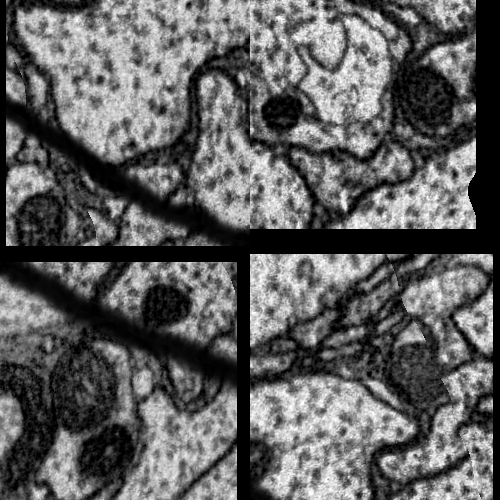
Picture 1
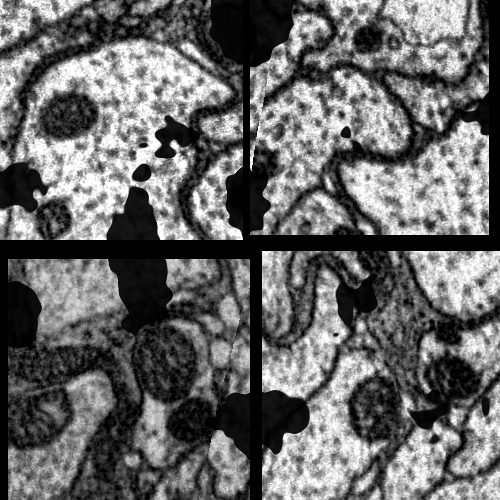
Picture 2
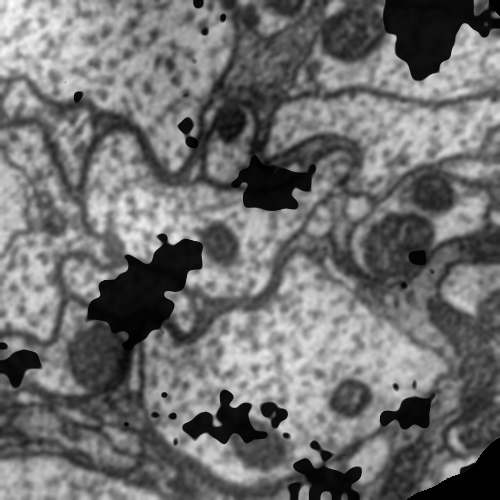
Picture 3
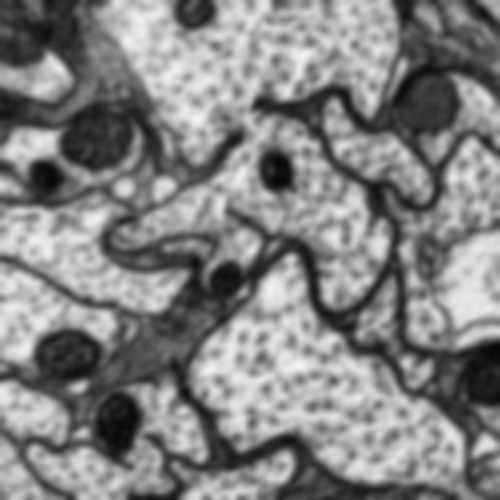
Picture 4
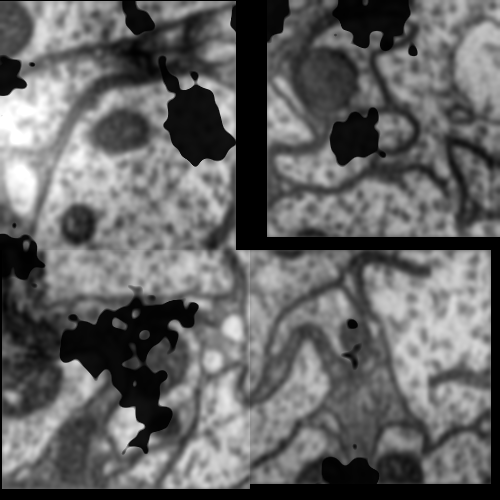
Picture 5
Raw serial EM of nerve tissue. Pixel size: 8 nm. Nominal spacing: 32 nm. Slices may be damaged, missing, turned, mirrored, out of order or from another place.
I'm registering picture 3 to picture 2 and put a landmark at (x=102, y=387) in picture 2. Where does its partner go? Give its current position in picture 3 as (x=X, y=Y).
(x=455, y=283)

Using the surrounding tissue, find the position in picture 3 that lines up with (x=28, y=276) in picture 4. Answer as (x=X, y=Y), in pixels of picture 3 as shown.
(x=417, y=94)

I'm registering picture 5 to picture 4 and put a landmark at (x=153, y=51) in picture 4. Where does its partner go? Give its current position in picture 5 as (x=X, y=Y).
(x=108, y=270)

